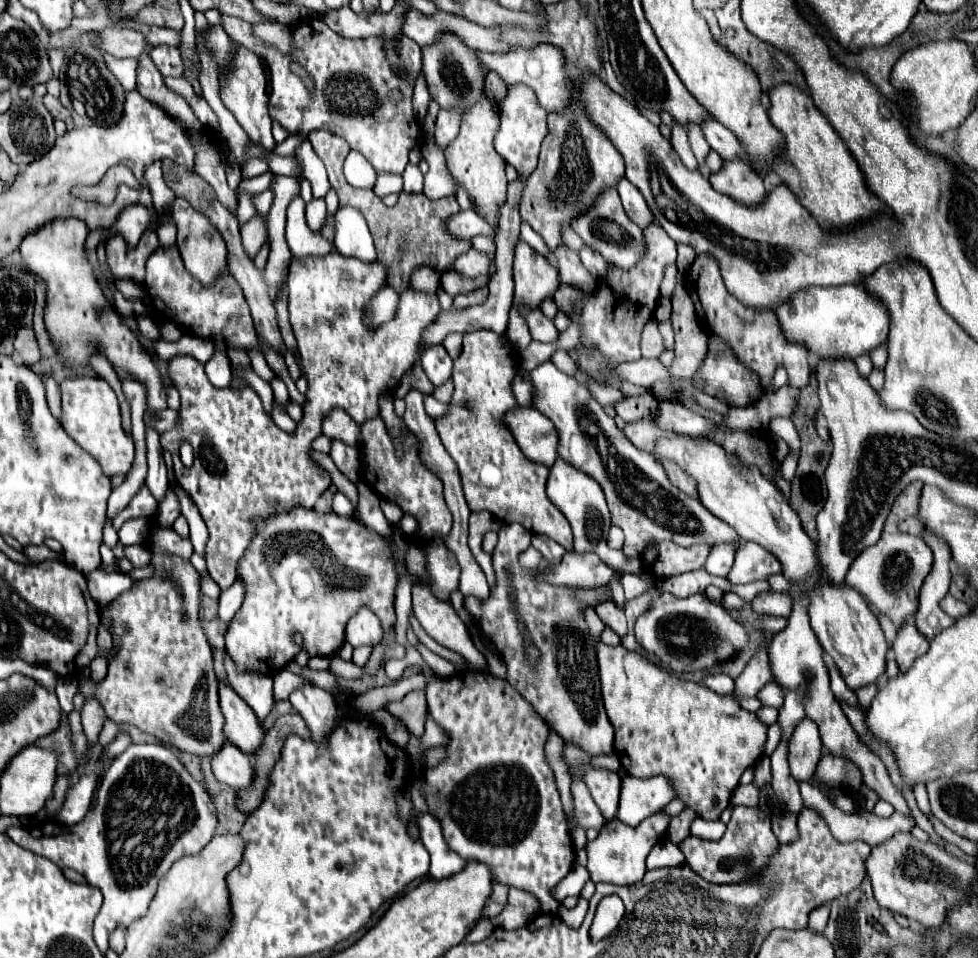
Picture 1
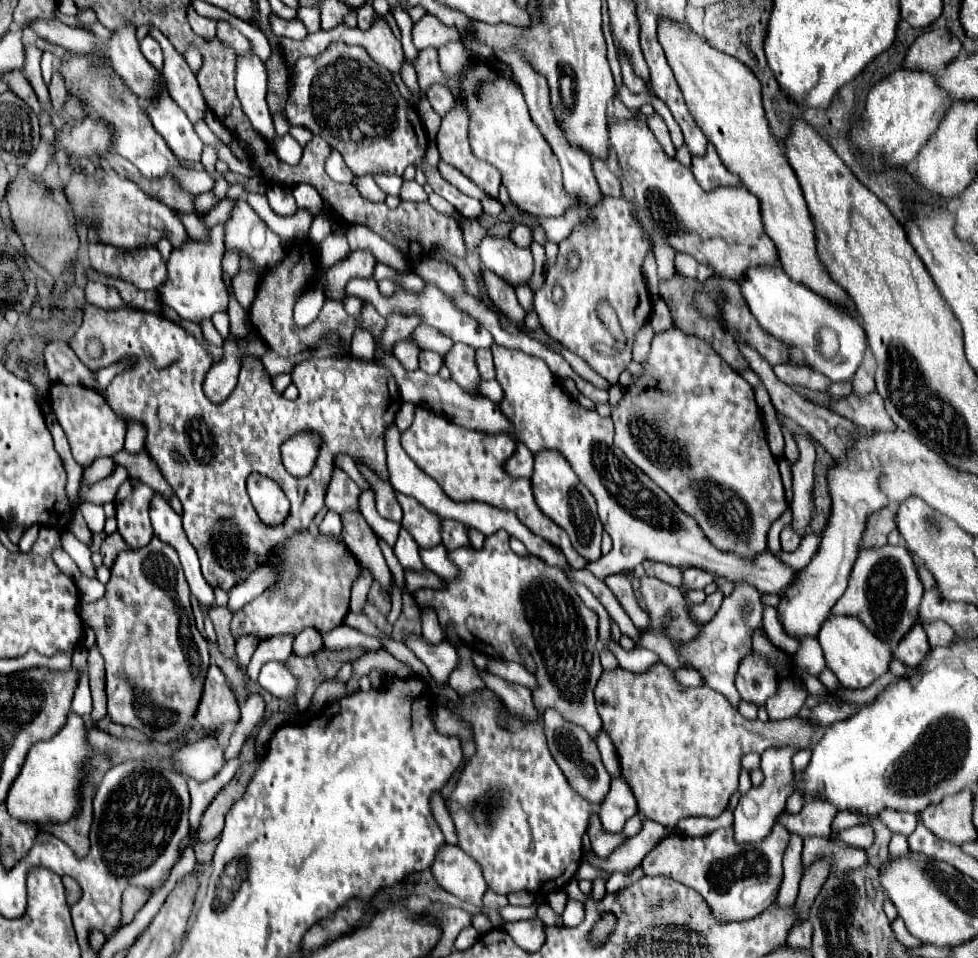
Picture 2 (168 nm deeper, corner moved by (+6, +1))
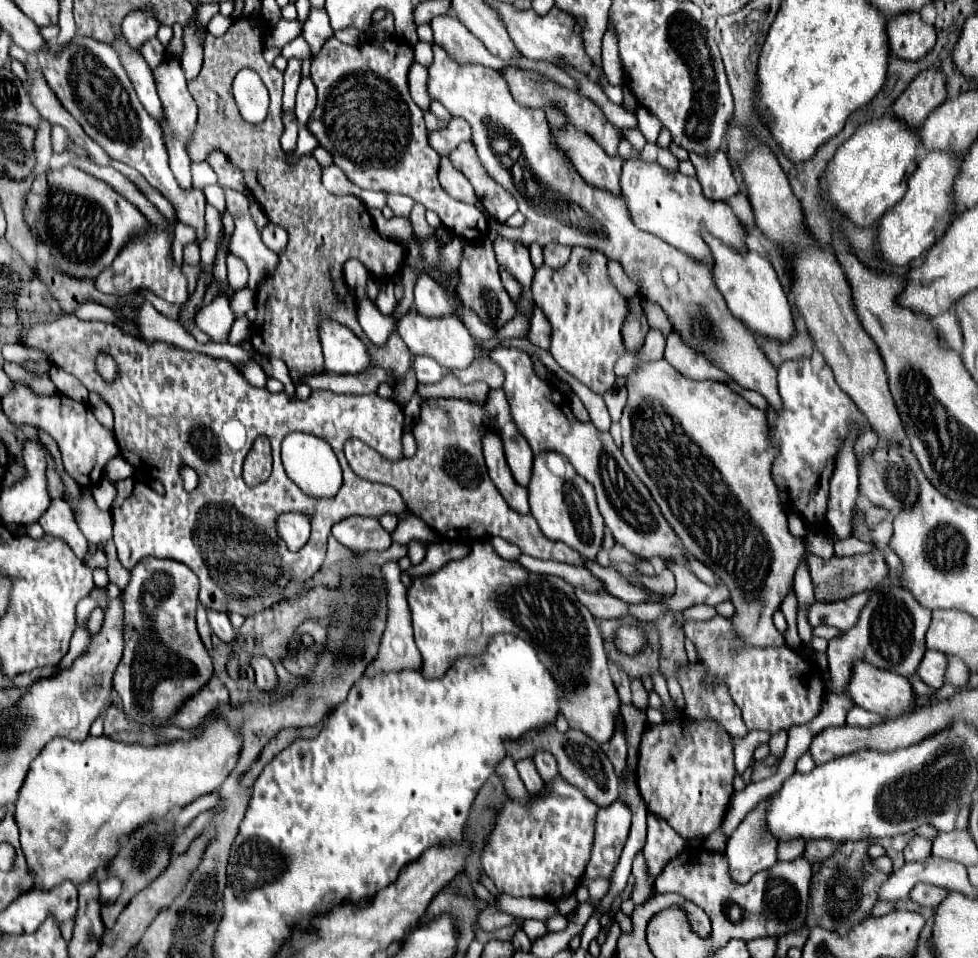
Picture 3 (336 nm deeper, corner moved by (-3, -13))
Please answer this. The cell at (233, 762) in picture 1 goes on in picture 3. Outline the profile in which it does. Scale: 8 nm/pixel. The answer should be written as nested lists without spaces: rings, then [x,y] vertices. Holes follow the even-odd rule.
[[[221,718],[209,722],[201,736],[151,748],[113,742],[107,736],[89,736],[85,742],[53,738],[31,762],[15,812],[21,846],[31,870],[35,872],[35,886],[49,890],[67,878],[75,884],[85,882],[97,868],[103,868],[117,854],[117,840],[121,834],[129,834],[141,822],[157,814],[167,814],[171,806],[187,806],[195,798],[217,790],[233,770],[239,750],[241,740]]]

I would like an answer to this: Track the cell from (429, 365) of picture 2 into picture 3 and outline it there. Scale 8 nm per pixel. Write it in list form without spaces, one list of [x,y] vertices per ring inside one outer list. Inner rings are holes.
[[[415,356],[415,372],[419,384],[435,384],[445,376],[445,370],[433,362],[433,358],[425,356]]]

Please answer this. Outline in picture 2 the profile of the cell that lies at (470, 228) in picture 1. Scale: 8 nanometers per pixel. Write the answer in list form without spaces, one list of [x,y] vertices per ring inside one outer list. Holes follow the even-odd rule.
[[[514,226],[514,230],[510,232],[510,238],[518,244],[518,246],[522,246],[522,248],[530,248],[530,244],[532,244],[532,230],[528,230],[528,228],[524,228],[524,226]]]

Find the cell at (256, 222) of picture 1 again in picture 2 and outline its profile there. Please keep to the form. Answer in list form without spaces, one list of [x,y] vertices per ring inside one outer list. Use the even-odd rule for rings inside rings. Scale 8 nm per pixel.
[[[228,252],[222,258],[222,272],[228,274],[230,278],[234,278],[238,274],[238,262],[240,262],[240,252]]]

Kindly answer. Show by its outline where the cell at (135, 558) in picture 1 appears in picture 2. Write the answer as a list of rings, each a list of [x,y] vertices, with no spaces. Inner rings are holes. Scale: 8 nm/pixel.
[[[118,532],[106,536],[104,542],[102,542],[102,546],[100,546],[100,554],[102,554],[102,562],[104,562],[104,566],[110,568],[110,566],[114,564],[114,560],[116,560],[118,552],[122,552],[122,550],[128,550],[128,546],[124,544],[124,540],[120,538]]]

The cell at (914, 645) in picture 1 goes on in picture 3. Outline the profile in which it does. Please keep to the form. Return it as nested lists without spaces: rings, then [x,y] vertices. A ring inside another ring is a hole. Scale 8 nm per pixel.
[[[927,650],[925,658],[921,660],[921,666],[917,668],[919,678],[929,684],[931,688],[941,688],[943,680],[945,680],[945,666],[947,666],[947,658],[945,654],[941,654],[939,650]]]

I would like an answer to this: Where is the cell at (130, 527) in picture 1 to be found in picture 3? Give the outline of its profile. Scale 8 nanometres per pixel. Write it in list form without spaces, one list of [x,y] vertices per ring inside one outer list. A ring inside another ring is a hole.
[[[81,496],[77,526],[91,544],[113,540],[113,518],[109,512],[101,512],[89,496]]]

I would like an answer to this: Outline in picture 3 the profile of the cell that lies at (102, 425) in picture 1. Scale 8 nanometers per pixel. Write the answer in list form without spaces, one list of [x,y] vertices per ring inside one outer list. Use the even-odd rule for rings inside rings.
[[[15,384],[15,392],[5,396],[1,400],[5,414],[17,422],[17,424],[31,424],[47,430],[59,444],[61,454],[63,454],[63,464],[65,470],[75,478],[79,486],[91,488],[91,484],[97,484],[103,476],[105,464],[119,454],[119,446],[115,440],[113,430],[105,428],[95,414],[91,412],[91,406],[85,402],[71,400],[69,396],[55,392],[53,396],[35,396],[29,388],[23,384]]]

